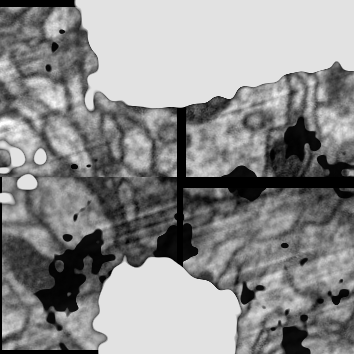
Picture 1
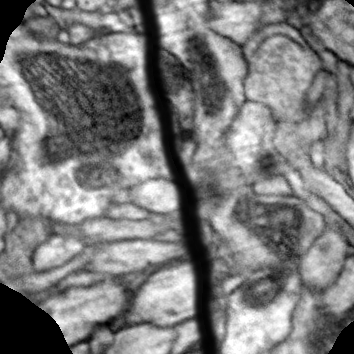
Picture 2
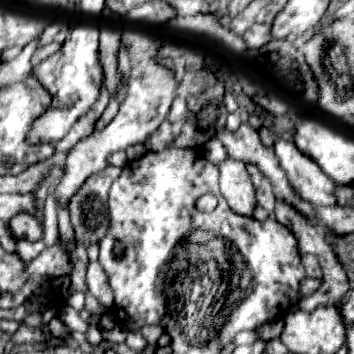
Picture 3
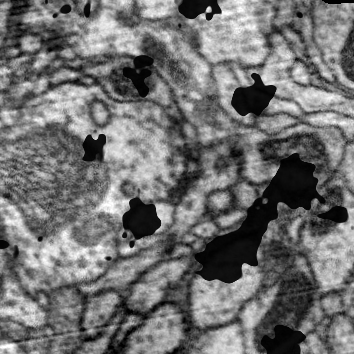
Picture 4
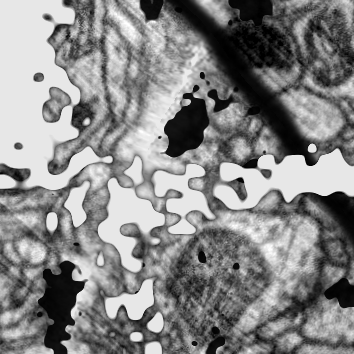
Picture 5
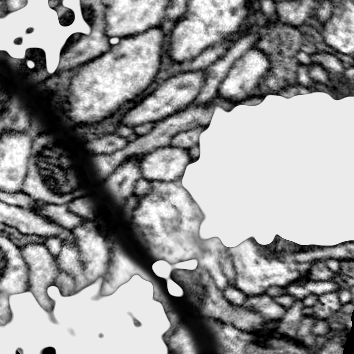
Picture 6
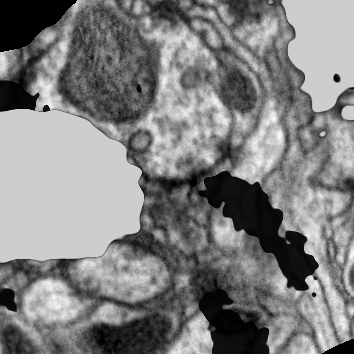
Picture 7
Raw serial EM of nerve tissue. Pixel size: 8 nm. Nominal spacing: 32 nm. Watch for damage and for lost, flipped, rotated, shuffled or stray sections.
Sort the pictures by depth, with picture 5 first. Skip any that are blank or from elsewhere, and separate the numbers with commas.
5, 3, 7, 1, 4, 2, 6

